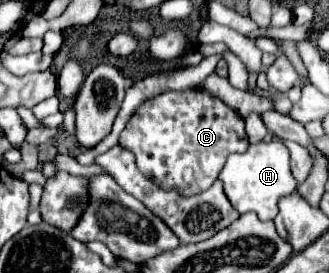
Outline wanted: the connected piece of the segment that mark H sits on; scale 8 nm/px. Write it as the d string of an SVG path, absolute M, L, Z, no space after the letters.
M281 139L263 141L251 145L245 153L235 153L227 159L219 179L223 181L225 195L239 213L255 211L261 221L275 219L279 199L291 195L297 189L297 179L291 173L291 155Z

